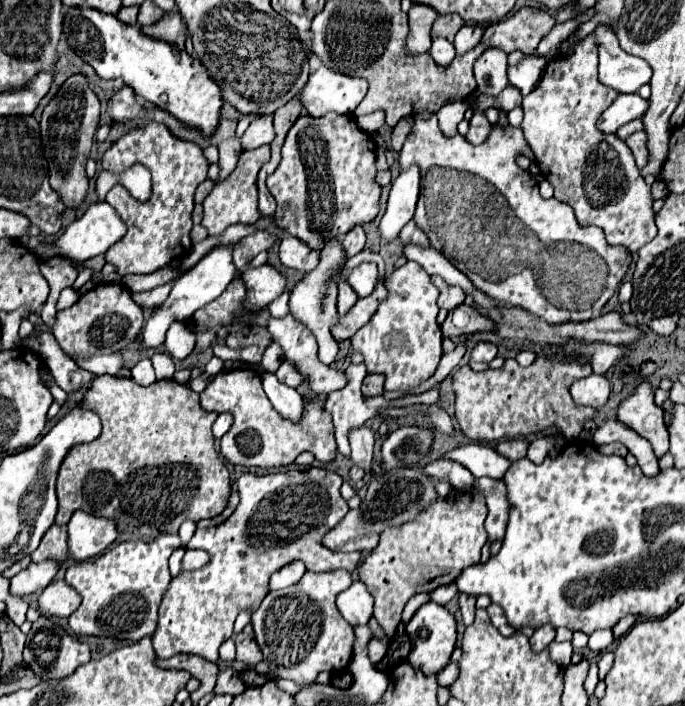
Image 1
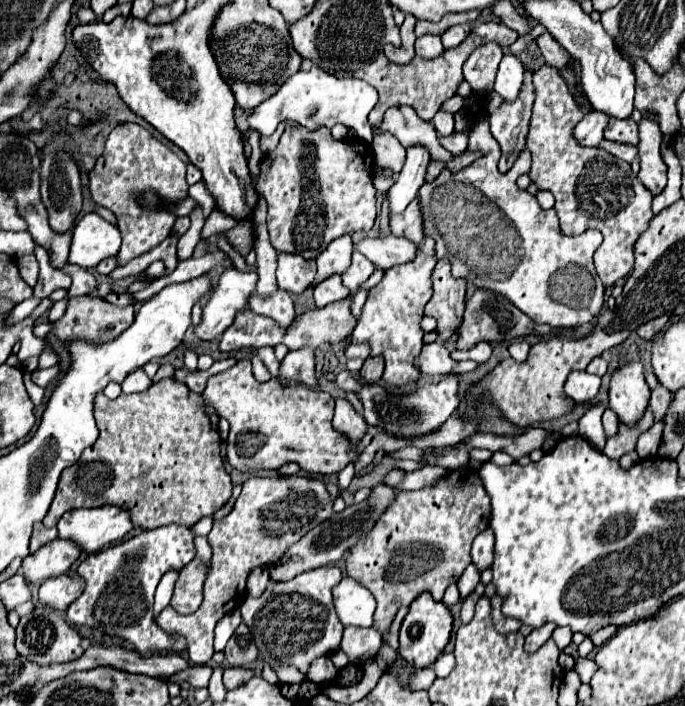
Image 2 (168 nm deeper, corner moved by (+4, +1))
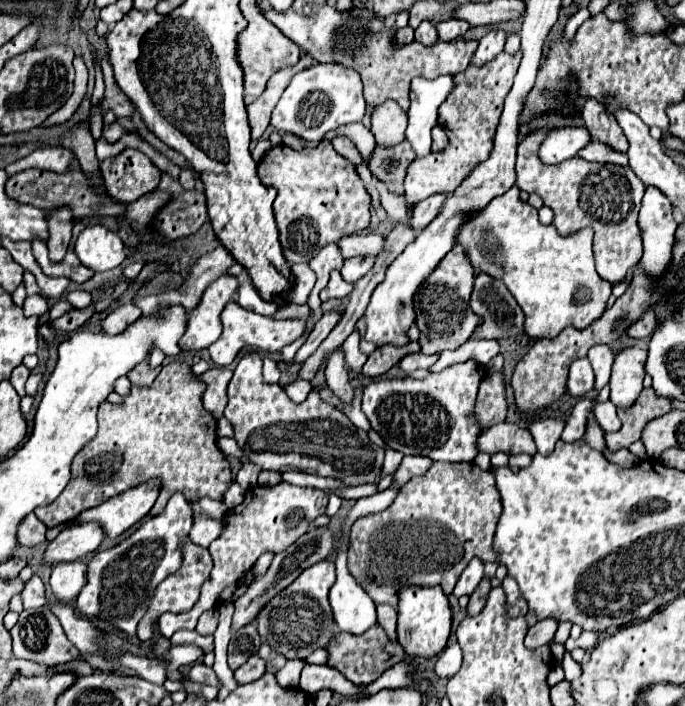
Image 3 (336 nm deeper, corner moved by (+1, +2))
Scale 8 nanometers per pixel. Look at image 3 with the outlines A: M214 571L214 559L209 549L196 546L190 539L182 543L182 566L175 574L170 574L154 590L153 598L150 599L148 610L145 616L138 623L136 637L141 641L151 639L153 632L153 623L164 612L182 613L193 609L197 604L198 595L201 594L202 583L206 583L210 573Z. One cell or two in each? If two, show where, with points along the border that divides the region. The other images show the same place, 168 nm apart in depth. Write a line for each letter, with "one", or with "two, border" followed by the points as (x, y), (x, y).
A: one

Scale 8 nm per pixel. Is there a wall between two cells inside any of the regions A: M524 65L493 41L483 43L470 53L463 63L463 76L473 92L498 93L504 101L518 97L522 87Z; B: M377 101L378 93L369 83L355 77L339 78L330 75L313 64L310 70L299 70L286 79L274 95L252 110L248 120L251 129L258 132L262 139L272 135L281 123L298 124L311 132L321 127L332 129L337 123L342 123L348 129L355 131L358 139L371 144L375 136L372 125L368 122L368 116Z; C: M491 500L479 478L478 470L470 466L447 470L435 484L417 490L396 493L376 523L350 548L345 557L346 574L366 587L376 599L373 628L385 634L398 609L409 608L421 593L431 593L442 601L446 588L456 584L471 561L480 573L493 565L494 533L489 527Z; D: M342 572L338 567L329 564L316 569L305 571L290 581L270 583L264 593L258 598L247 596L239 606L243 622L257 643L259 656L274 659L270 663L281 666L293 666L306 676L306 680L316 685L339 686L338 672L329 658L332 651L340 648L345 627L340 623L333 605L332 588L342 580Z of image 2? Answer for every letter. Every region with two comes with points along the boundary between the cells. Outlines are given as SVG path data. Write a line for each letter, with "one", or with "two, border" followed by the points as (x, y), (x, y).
A: two, border (506, 52), (498, 63), (493, 89)
B: one
C: two, border (488, 525), (471, 543), (470, 557), (472, 560)
D: two, border (328, 656), (318, 656), (309, 665), (305, 674)

